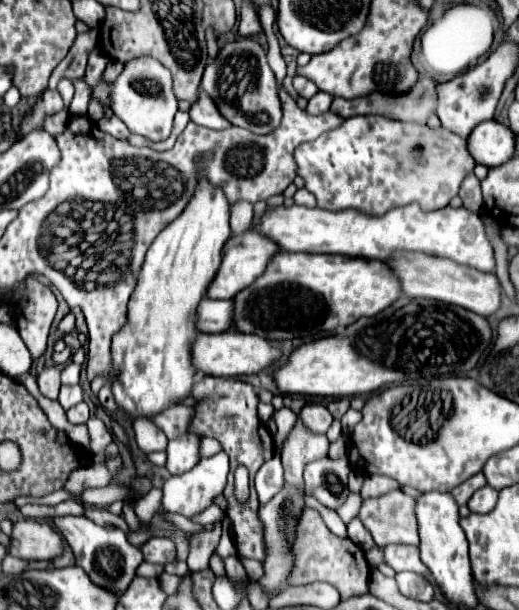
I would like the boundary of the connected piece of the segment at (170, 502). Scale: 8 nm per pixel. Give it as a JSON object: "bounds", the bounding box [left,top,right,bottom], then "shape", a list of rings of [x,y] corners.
{"bounds":[162,452,228,518],"shape":[[[218,452],[210,458],[204,458],[198,462],[198,466],[194,466],[186,474],[172,476],[164,482],[164,486],[162,486],[162,508],[168,512],[178,512],[178,514],[190,518],[190,516],[202,512],[204,508],[208,508],[214,502],[214,498],[224,492],[226,478],[228,478],[228,456],[224,452]]]}

